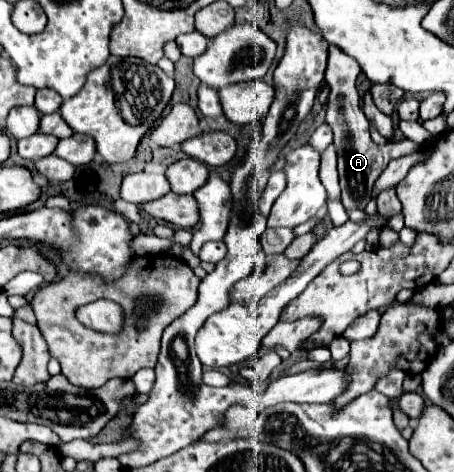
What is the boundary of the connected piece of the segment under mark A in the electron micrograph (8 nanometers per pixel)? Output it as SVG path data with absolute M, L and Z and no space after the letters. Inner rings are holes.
M330 46L328 68L326 68L326 82L330 86L326 122L334 130L334 146L338 150L338 174L340 174L340 186L342 186L342 204L346 210L366 208L372 196L372 186L378 180L380 172L386 168L390 158L400 158L400 156L420 150L420 146L408 138L386 144L386 146L372 142L368 120L364 118L364 112L360 110L360 94L356 92L356 78L360 72L362 68L360 64L356 64L352 56L344 54L338 46Z

